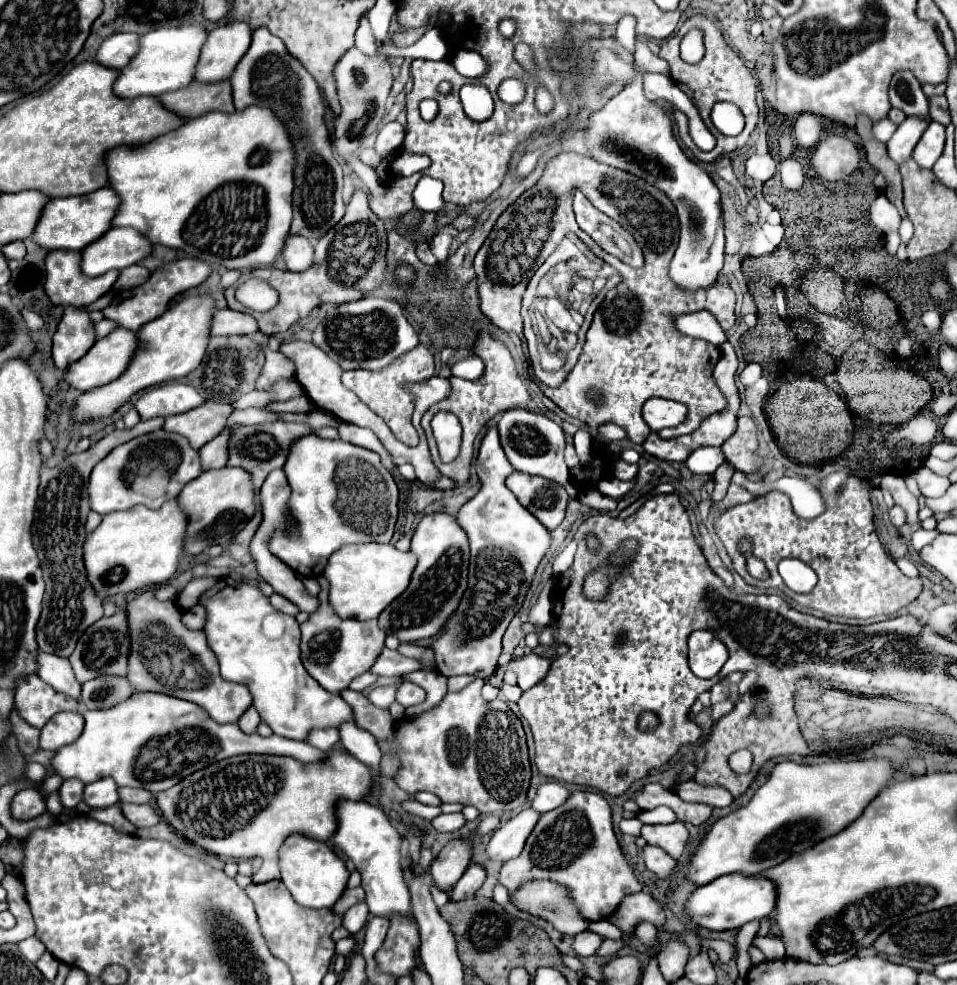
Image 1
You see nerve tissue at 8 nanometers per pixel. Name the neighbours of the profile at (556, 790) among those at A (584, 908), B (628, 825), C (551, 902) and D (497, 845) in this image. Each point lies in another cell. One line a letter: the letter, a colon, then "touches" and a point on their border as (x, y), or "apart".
A: touches (559, 806)
B: apart
C: apart
D: touches (536, 809)

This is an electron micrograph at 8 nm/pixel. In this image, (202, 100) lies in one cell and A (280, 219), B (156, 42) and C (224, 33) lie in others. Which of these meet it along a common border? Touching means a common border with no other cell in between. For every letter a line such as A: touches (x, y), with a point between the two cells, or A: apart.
A: touches (210, 111)
B: touches (176, 89)
C: touches (210, 82)

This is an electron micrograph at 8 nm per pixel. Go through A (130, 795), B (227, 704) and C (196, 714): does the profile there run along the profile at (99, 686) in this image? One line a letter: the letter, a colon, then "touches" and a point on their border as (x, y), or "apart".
A: apart
B: touches (129, 682)
C: touches (110, 707)

